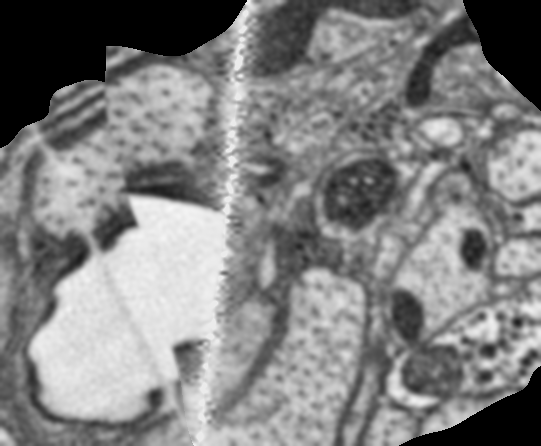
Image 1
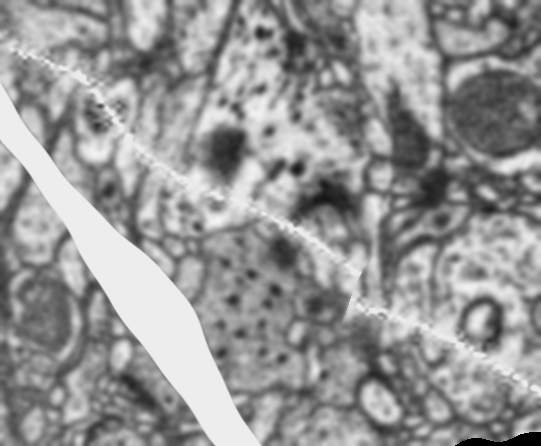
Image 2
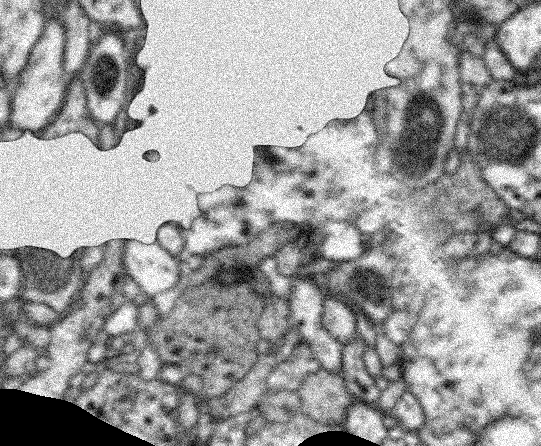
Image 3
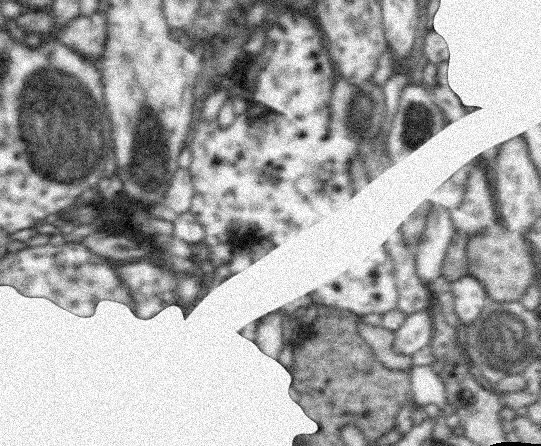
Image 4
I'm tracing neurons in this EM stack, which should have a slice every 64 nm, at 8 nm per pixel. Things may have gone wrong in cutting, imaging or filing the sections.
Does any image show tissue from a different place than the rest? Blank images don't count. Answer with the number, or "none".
1

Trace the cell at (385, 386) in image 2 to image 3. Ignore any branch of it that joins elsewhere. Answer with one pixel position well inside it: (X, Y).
(363, 424)

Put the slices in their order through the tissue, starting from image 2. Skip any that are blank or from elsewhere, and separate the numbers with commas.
2, 4, 3

